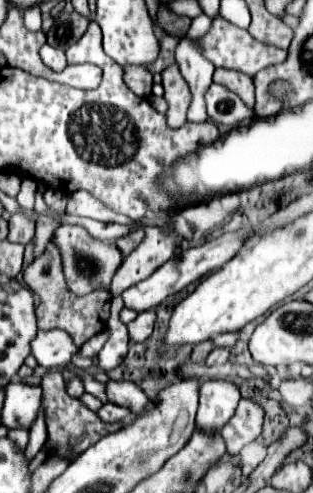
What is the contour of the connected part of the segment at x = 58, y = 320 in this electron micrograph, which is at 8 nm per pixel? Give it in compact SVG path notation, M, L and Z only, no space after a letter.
M53 241L47 243L47 249L23 271L25 285L39 295L41 303L37 305L37 323L39 329L63 329L71 335L77 347L81 347L85 341L89 341L93 335L103 331L107 327L109 319L109 305L111 305L111 293L107 291L95 291L83 297L75 297L65 283L63 267L61 267L61 253L55 247Z

